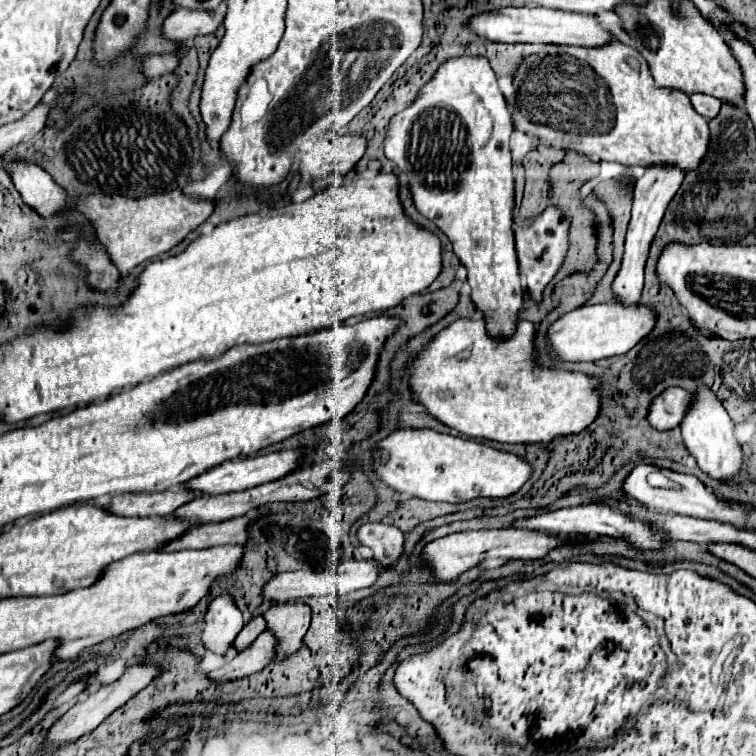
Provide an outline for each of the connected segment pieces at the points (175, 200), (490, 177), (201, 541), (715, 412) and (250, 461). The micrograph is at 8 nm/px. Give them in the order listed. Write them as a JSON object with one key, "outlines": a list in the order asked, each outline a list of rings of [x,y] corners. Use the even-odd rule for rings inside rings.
{"outlines":[[[[183,189],[131,199],[121,195],[93,193],[79,199],[81,211],[97,225],[97,237],[105,245],[113,265],[125,275],[135,265],[175,247],[189,231],[199,227],[215,209],[215,199],[193,199]]],[[[451,57],[419,89],[415,101],[391,117],[385,137],[385,157],[407,177],[417,211],[449,237],[455,255],[467,267],[471,299],[489,317],[489,333],[497,337],[509,337],[513,333],[511,321],[517,319],[523,307],[523,285],[517,271],[513,235],[515,179],[511,171],[511,133],[511,113],[489,61],[485,57]]],[[[243,515],[243,517],[235,517],[235,519],[229,519],[229,521],[221,521],[221,523],[205,523],[205,525],[197,525],[197,527],[189,527],[181,537],[165,543],[161,547],[161,551],[181,551],[181,549],[207,549],[207,547],[215,547],[215,545],[239,545],[239,543],[245,543],[247,539],[247,523],[249,523],[249,517]]],[[[699,385],[697,391],[691,393],[691,403],[679,427],[685,447],[693,453],[697,465],[705,473],[709,473],[715,479],[725,479],[725,477],[733,477],[739,471],[743,463],[743,455],[741,455],[739,441],[733,437],[733,421],[727,415],[721,399],[707,385]]],[[[297,449],[297,451],[279,451],[279,453],[259,455],[259,457],[227,461],[227,463],[221,463],[221,465],[209,469],[209,471],[189,479],[187,483],[183,483],[183,487],[197,493],[197,495],[219,495],[219,493],[231,493],[231,491],[245,491],[249,487],[257,487],[257,485],[269,483],[277,477],[289,475],[297,467],[297,461],[299,461],[301,455],[303,455],[303,451]]]]}

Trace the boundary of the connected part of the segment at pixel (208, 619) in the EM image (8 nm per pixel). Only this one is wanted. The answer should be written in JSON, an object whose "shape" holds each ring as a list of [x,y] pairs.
{"shape":[[[231,593],[217,595],[205,613],[205,629],[203,629],[203,643],[209,651],[217,655],[225,655],[235,641],[237,633],[243,627],[241,611],[233,601]]]}

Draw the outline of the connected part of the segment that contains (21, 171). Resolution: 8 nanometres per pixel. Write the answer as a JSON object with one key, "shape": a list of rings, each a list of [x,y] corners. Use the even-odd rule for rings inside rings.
{"shape":[[[13,161],[7,165],[7,169],[11,171],[13,183],[25,203],[37,209],[39,215],[49,217],[65,207],[65,191],[57,183],[53,183],[49,173],[45,173],[41,167],[33,163]]]}

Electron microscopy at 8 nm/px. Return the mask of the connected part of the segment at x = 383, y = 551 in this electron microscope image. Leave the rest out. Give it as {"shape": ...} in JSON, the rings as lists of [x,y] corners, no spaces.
{"shape":[[[363,523],[357,529],[357,539],[361,545],[373,551],[373,557],[383,565],[389,567],[401,555],[403,549],[403,533],[395,525],[385,523]]]}

